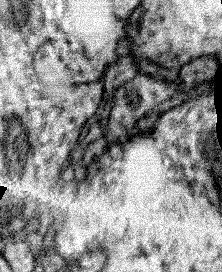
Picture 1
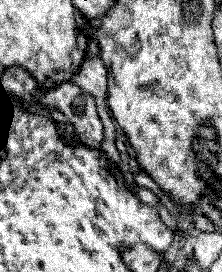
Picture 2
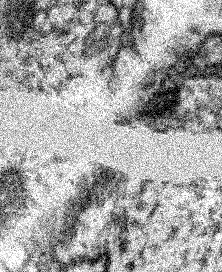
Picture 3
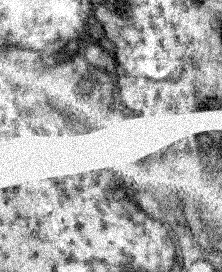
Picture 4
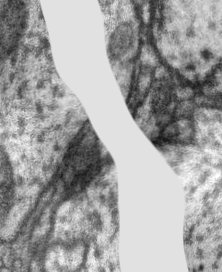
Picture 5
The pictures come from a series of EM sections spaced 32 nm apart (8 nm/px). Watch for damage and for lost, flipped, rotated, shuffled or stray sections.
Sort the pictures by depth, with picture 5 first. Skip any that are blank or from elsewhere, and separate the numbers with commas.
5, 3, 2, 1, 4

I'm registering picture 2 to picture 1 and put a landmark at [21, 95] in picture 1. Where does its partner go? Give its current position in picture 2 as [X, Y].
[197, 90]

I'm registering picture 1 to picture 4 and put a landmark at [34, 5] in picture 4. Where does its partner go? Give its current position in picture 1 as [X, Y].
[196, 8]

